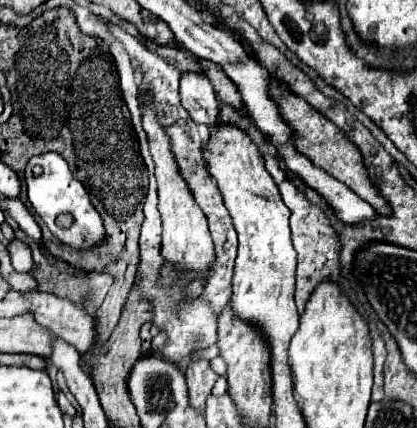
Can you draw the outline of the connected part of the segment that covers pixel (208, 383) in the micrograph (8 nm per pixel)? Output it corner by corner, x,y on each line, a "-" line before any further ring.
197,359
197,361
191,361
189,363
187,373
185,373
185,379
187,379
191,407
203,411
205,409
205,403
207,403
207,397
211,395
211,389
215,385
215,381
219,379
219,375
211,371
209,361

